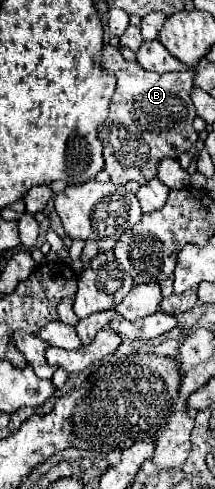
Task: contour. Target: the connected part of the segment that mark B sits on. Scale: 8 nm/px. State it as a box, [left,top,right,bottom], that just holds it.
[99,44,197,184]

